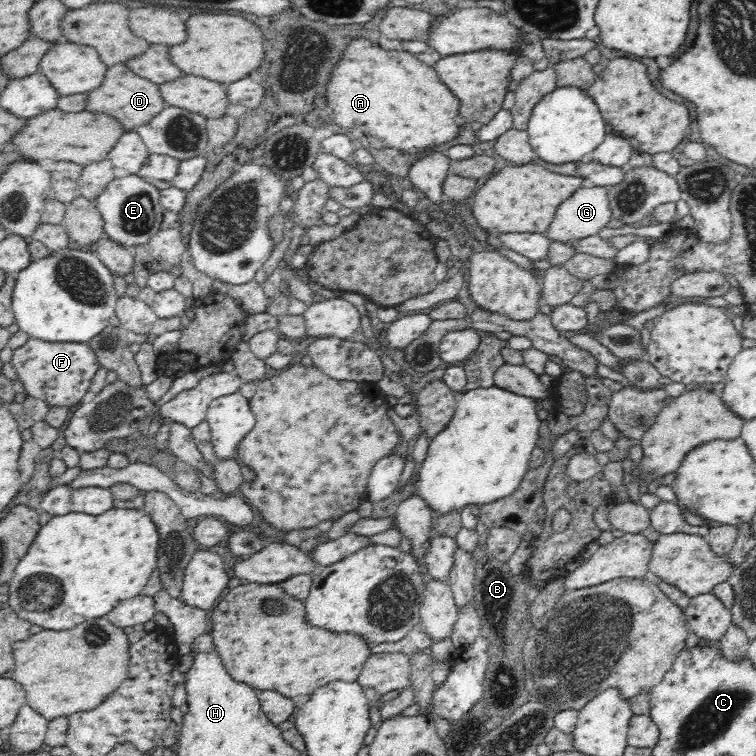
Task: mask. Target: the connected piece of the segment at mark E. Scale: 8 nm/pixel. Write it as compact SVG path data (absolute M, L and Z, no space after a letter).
M140 175L115 178L95 200L96 208L104 221L104 236L130 249L146 244L160 229L164 228L163 206L160 191Z

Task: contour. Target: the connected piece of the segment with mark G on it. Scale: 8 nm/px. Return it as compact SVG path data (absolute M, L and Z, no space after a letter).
M580 188L562 202L545 234L550 241L572 244L598 235L612 218L608 188Z

